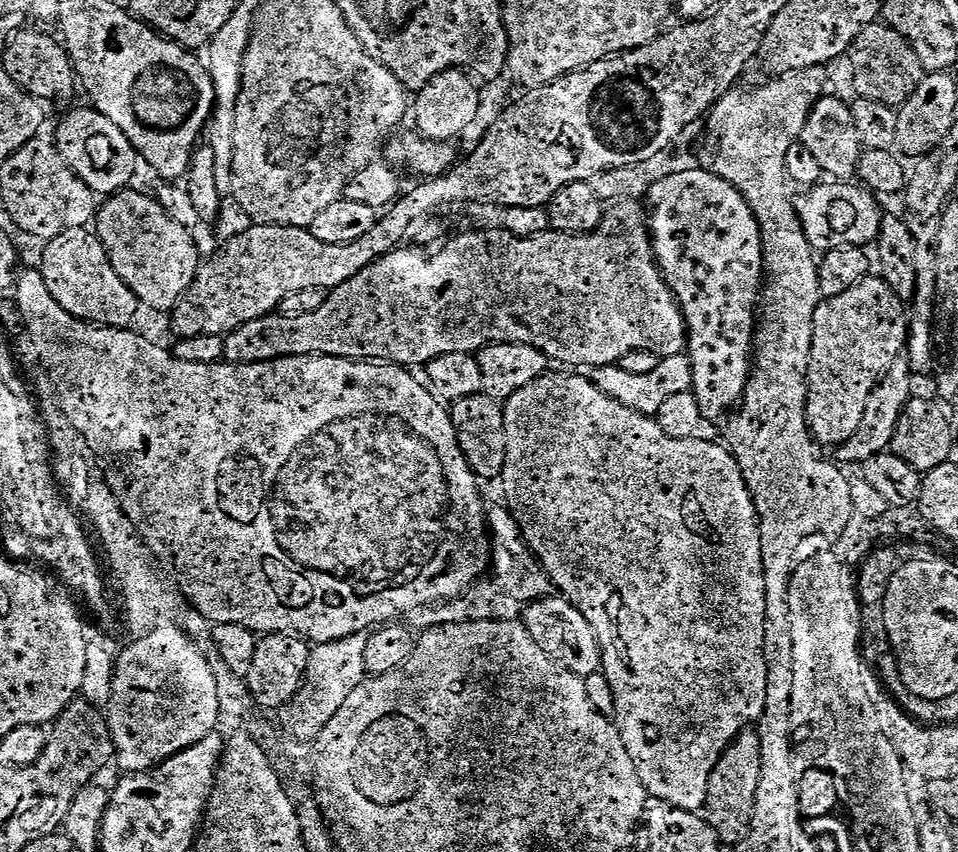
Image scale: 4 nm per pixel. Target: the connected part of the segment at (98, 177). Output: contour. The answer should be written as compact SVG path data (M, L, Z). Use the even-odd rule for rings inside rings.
M85 106L66 113L64 121L56 128L54 143L74 174L78 174L82 182L86 182L93 194L107 198L131 185L128 183L132 180L132 171L138 165L136 151L132 149L132 143L126 138L126 134L122 134L122 130L118 130L118 126L110 122L110 118L106 118L95 108Z

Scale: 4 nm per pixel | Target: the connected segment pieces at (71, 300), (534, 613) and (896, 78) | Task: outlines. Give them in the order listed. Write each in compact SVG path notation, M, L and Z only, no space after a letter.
M67 228L47 241L38 267L47 292L67 313L88 323L115 327L125 323L140 308L140 303L128 286L116 277L108 260L108 251L99 236L84 228Z
M553 594L523 605L522 611L525 631L538 646L542 646L542 650L551 660L557 660L566 670L581 678L588 678L591 672L600 672L600 647L594 630L570 601L559 594Z
M873 22L865 25L852 43L851 56L852 72L864 87L861 88L863 95L875 100L885 100L887 104L899 106L920 82L922 69L918 54L914 54L910 42L906 42L906 38L902 38L902 34L895 32L889 24Z

